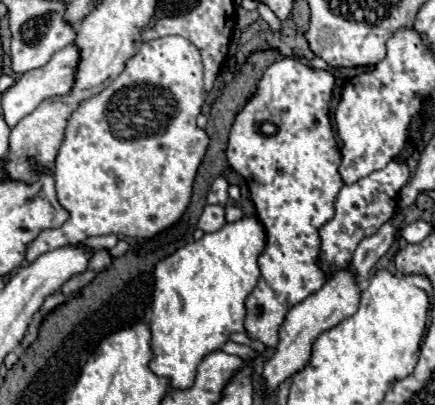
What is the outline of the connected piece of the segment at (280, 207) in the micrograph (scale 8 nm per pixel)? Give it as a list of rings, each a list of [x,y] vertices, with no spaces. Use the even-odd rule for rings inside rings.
[[[282,57],[268,65],[262,73],[256,93],[246,101],[242,111],[230,129],[230,139],[226,147],[226,157],[230,167],[240,173],[250,189],[252,201],[256,205],[258,221],[266,231],[266,245],[258,257],[260,279],[254,291],[246,299],[246,333],[250,339],[258,339],[266,347],[276,347],[278,329],[284,323],[288,309],[304,301],[308,295],[316,293],[328,279],[328,273],[318,267],[320,261],[320,227],[334,217],[334,201],[344,181],[338,173],[342,161],[334,131],[330,125],[330,99],[334,89],[334,75],[324,69],[312,69],[306,63]],[[270,121],[276,125],[276,135],[260,133],[260,125]]]

